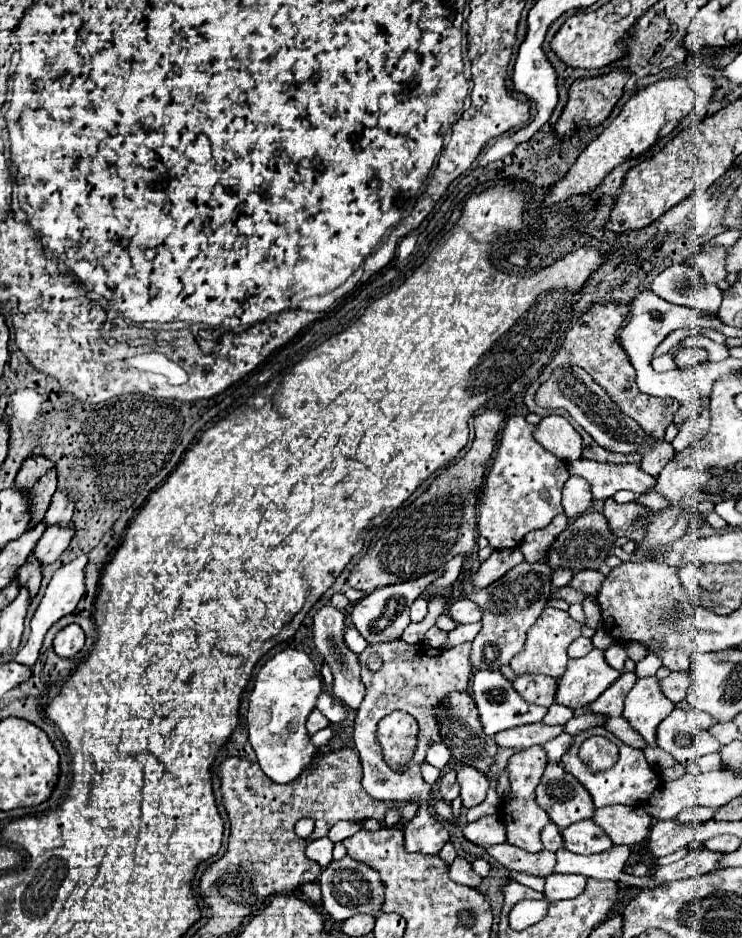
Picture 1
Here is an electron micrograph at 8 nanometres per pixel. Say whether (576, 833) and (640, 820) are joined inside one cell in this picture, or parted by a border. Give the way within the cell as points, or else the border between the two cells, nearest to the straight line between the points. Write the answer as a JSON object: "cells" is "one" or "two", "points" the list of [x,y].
{"cells":"two","points":[[591,819],[605,831],[605,834],[607,834],[614,845]]}

